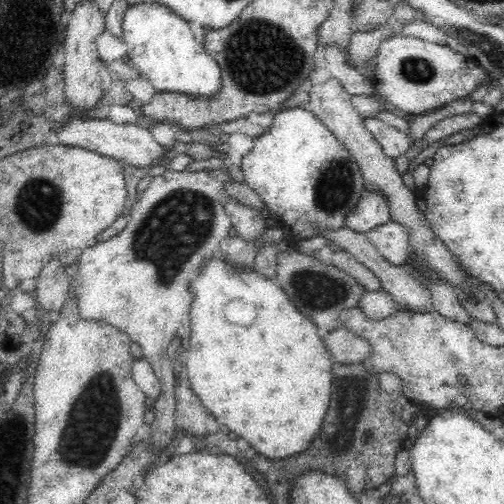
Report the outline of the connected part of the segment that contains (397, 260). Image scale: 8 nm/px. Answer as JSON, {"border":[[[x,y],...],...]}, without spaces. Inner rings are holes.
{"border":[[[390,220],[365,235],[390,264],[401,266],[405,262],[409,252],[409,232],[401,224]]]}

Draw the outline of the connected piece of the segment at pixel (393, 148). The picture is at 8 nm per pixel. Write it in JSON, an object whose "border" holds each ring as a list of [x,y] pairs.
{"border":[[[364,118],[363,122],[372,137],[382,145],[386,156],[391,159],[397,159],[409,149],[411,140],[405,132],[372,118]]]}

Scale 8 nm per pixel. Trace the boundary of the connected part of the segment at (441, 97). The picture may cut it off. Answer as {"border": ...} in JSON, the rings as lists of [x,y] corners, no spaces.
{"border":[[[398,35],[381,42],[372,83],[379,97],[411,116],[422,115],[454,100],[469,97],[477,87],[488,85],[502,89],[475,60],[454,52],[448,45],[440,46],[419,38]]]}

